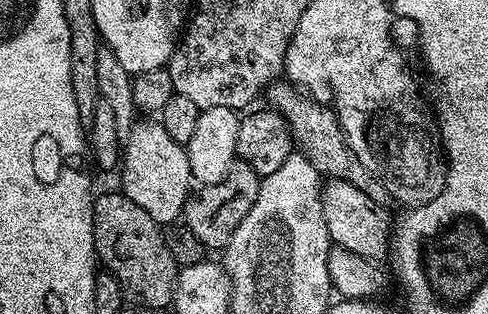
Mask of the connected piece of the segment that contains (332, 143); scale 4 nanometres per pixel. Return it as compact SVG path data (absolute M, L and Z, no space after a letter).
M283 79L267 86L266 97L266 104L285 119L294 148L310 161L315 162L315 170L318 173L328 175L337 181L353 183L353 187L357 187L357 191L365 191L365 195L369 195L369 199L377 207L388 204L386 187L379 182L378 177L367 170L365 163L361 163L361 159L357 159L353 147L349 147L347 136L343 134L341 123L330 104L314 101L312 97L308 97L306 93Z

